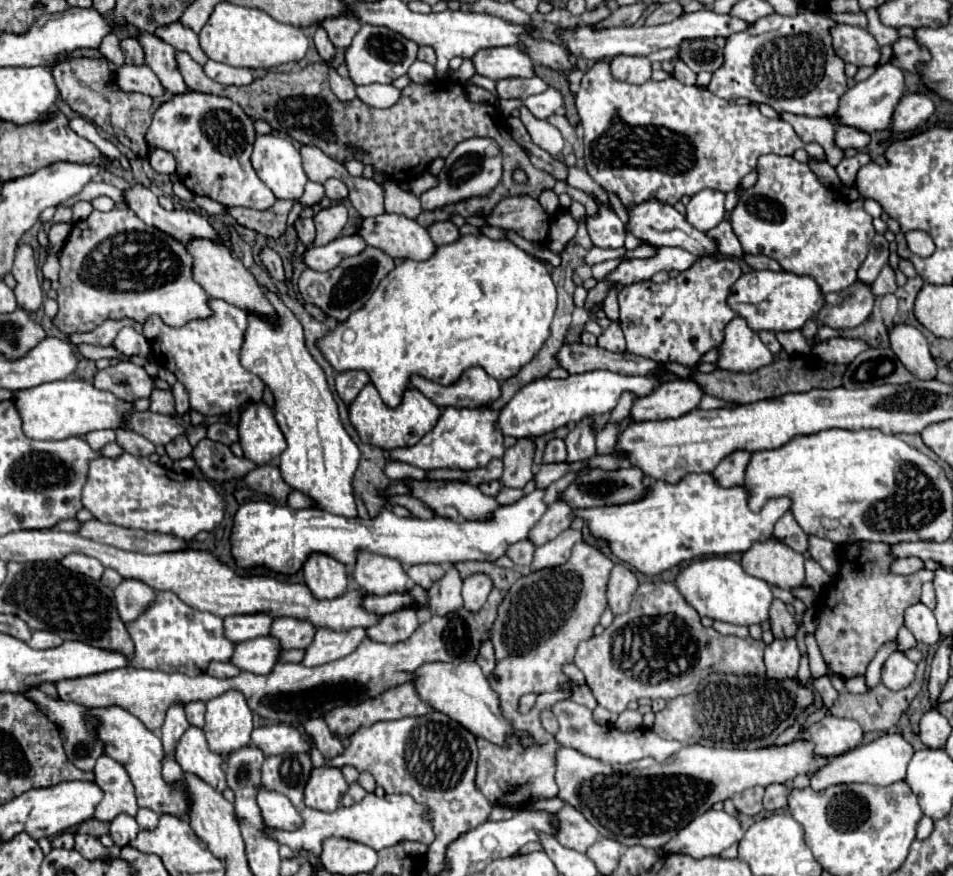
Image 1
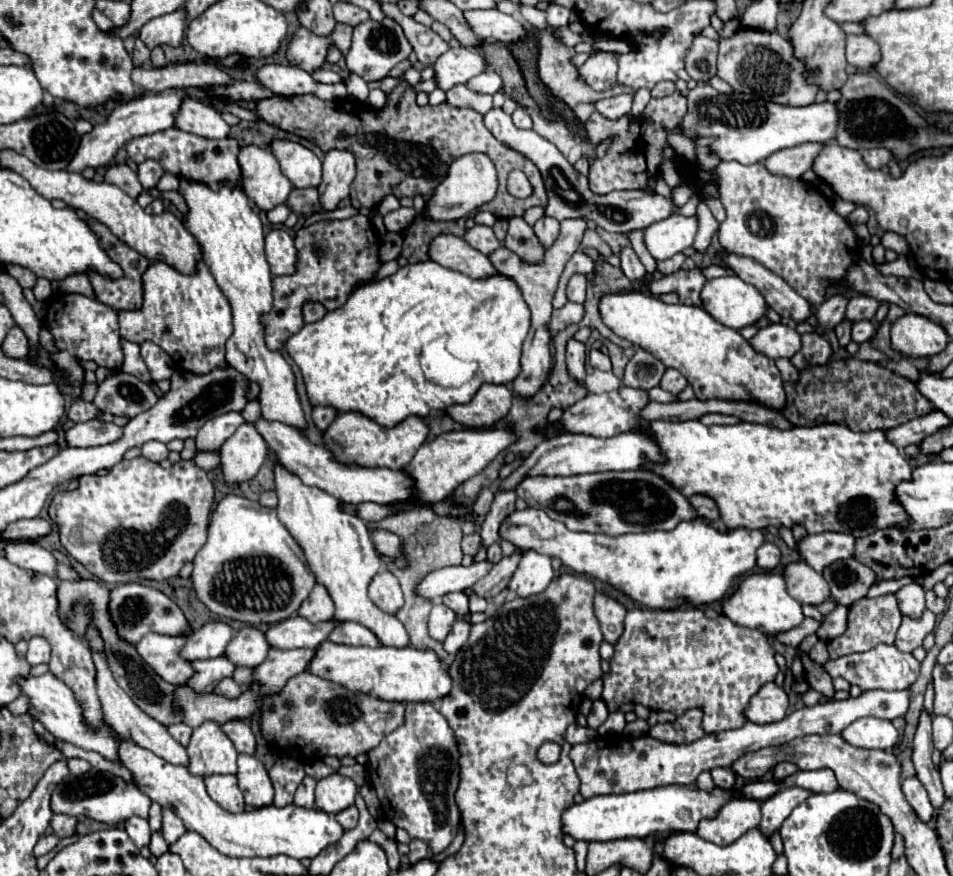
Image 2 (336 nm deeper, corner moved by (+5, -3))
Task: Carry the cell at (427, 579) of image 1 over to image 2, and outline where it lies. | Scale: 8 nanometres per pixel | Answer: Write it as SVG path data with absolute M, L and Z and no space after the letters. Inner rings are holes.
M460 591L460 593L448 593L444 595L442 603L446 607L450 607L452 611L456 611L458 617L468 617L470 615L470 609L468 609L468 597Z

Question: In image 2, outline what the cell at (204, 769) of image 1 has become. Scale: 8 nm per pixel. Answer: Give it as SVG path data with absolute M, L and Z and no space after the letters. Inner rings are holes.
M208 775L204 779L204 783L208 787L208 795L216 803L220 803L220 807L224 807L226 811L232 811L232 813L244 811L246 803L244 803L242 791L236 785L234 775Z

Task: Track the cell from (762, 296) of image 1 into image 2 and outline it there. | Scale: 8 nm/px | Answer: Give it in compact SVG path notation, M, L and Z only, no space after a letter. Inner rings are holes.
M718 277L706 281L702 307L722 325L742 329L756 323L766 309L764 297L740 277Z

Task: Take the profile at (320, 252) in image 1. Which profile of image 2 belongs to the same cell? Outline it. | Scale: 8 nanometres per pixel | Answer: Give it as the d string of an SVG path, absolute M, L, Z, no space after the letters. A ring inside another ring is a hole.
M274 229L266 235L266 259L274 277L296 271L296 247L286 231Z

